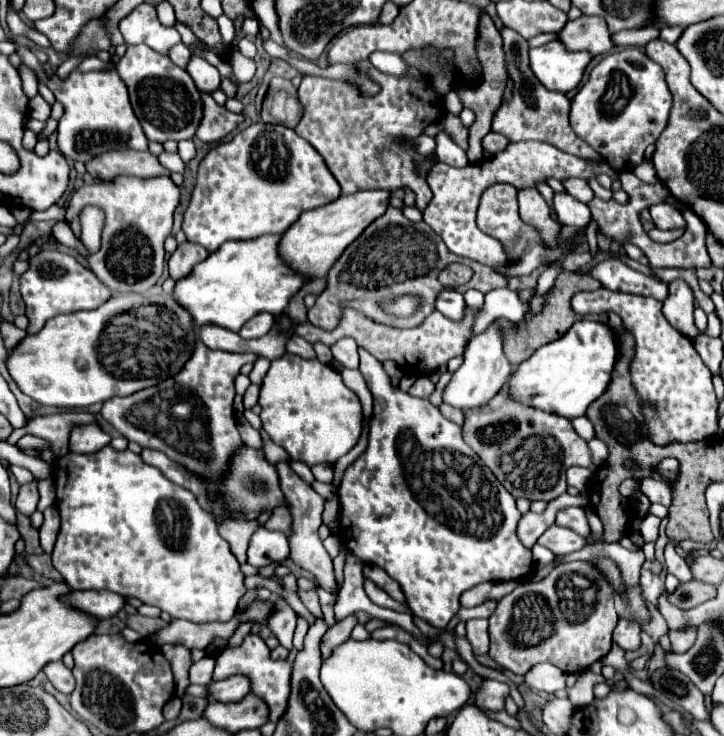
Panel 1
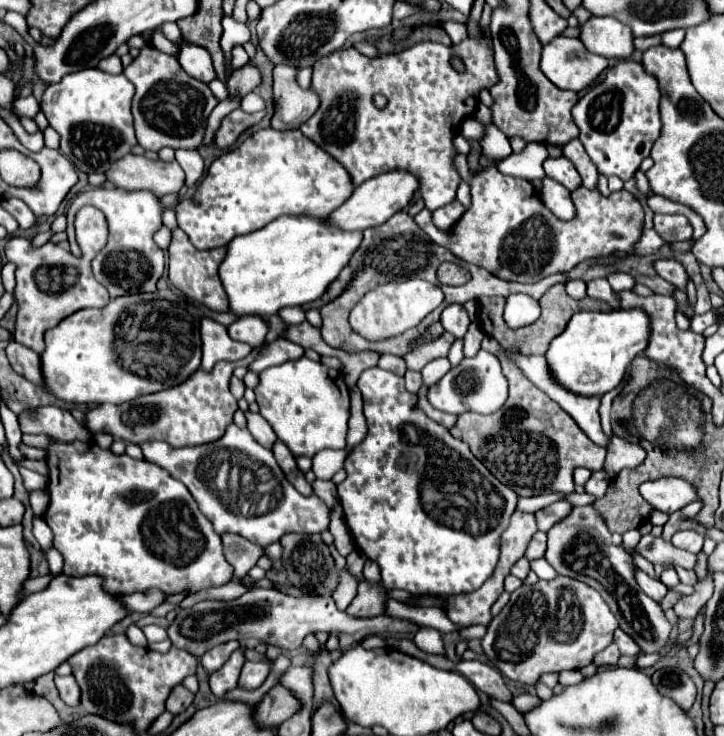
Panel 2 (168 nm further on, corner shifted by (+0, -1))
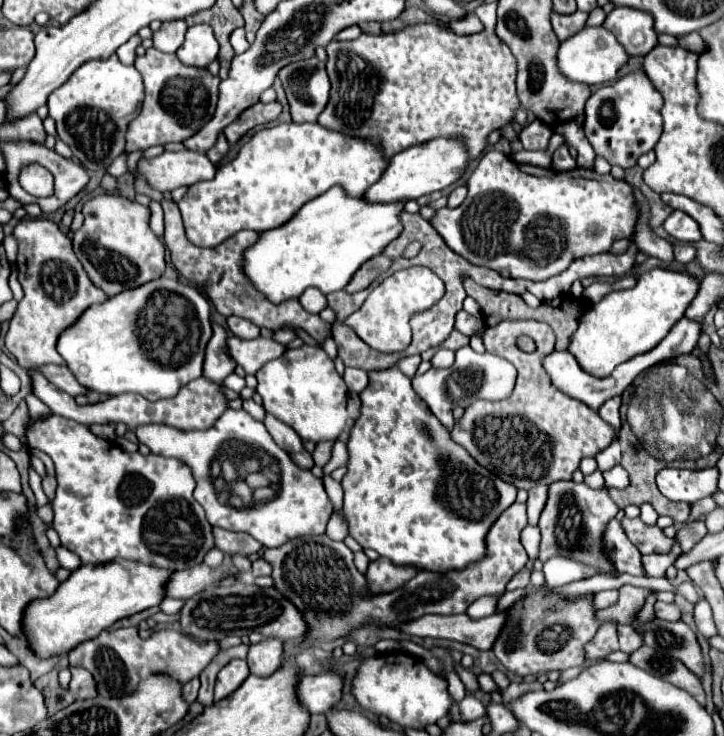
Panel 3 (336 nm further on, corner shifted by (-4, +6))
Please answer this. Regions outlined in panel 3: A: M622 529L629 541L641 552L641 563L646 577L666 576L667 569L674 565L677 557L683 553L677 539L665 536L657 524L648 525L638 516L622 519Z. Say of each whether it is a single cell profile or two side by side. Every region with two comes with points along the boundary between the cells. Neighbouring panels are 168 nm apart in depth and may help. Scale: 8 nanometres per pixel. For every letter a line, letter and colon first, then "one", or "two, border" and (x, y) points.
A: two, border (675, 539), (672, 548), (668, 552), (651, 552), (642, 555)

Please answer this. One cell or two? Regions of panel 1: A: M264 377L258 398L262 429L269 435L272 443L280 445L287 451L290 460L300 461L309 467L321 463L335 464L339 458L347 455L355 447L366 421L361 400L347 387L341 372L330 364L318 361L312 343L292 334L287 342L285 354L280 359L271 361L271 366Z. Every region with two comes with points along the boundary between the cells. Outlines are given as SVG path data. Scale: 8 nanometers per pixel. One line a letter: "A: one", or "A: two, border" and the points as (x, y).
A: two, border (286, 352), (291, 352), (304, 358), (316, 359)

